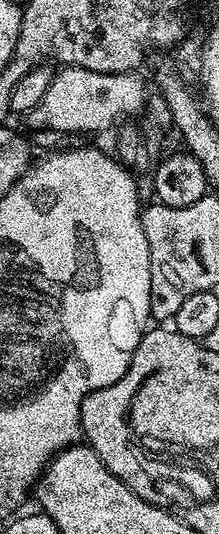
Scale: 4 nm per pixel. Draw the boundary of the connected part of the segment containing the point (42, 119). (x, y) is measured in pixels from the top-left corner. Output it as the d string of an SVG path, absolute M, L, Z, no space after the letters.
M64 66L51 78L50 87L35 107L24 116L23 121L33 129L49 129L75 133L93 133L114 128L137 112L147 103L145 85L135 73L99 73L85 68Z

